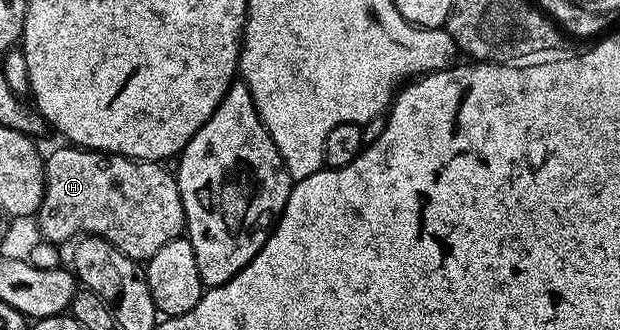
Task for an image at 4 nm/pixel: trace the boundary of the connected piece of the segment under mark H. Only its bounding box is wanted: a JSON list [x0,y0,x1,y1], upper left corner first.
[34,144,185,260]

